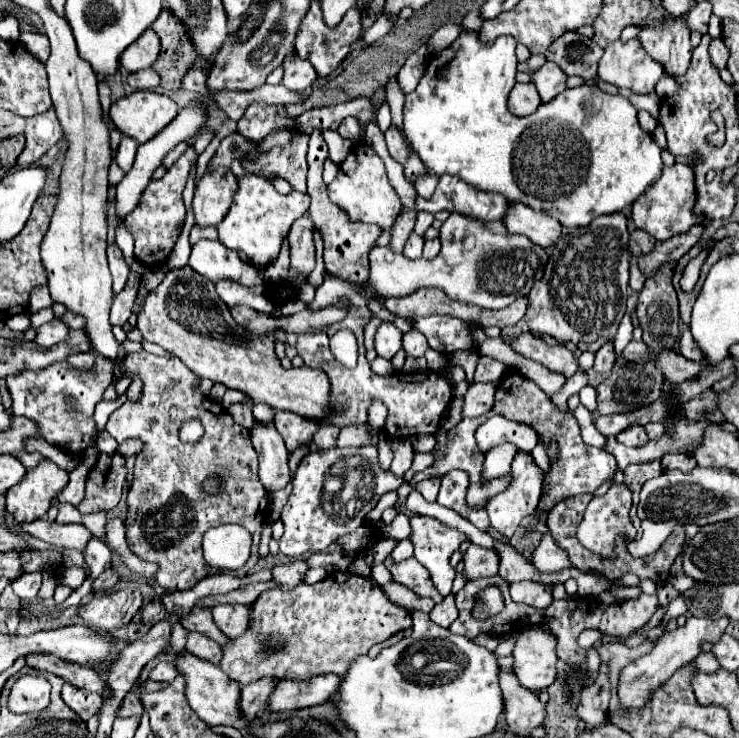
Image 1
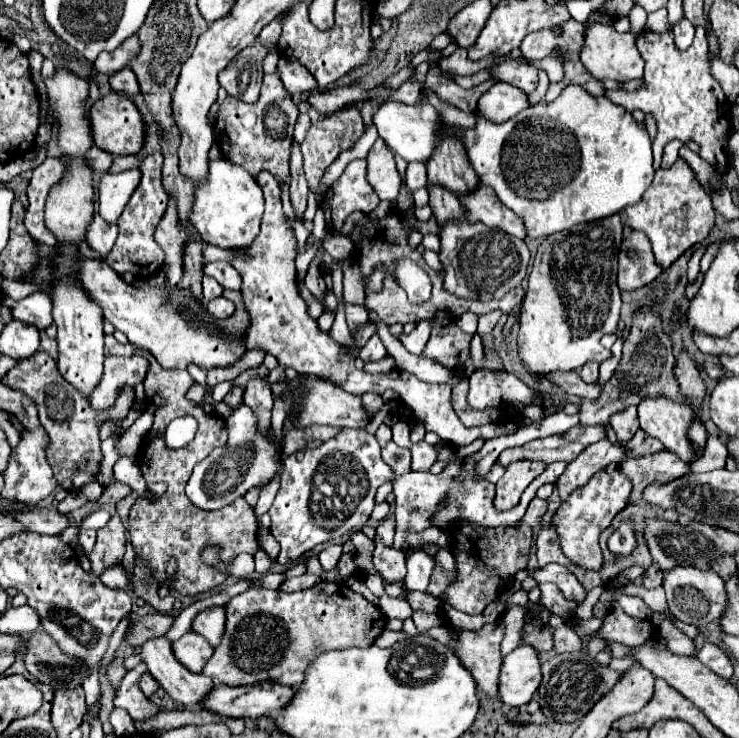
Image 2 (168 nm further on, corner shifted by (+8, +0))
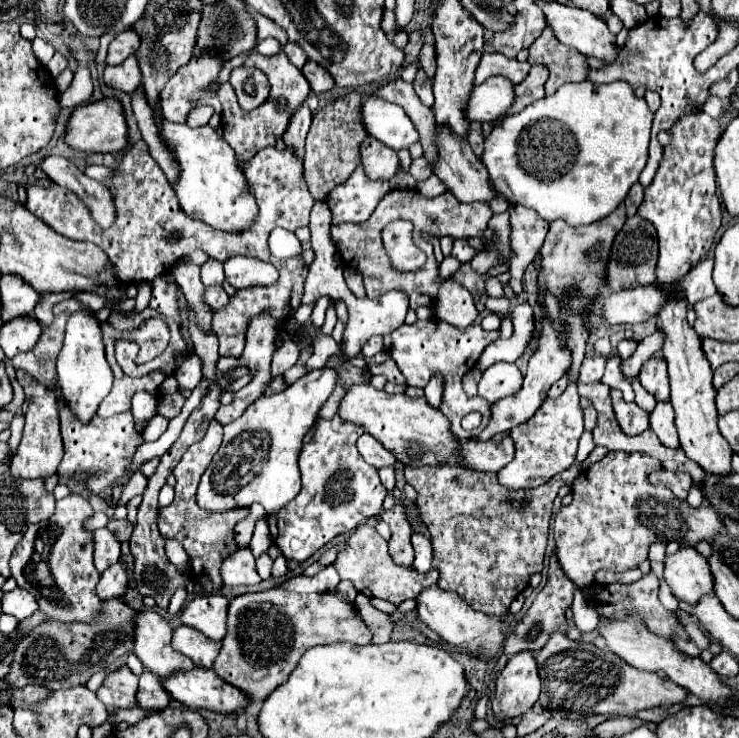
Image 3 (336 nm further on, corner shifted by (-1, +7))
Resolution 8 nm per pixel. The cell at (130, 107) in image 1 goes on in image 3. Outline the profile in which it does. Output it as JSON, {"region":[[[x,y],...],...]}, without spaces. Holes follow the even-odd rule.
{"region":[[[103,97],[101,101],[87,103],[71,115],[67,121],[67,135],[65,135],[67,145],[79,151],[87,153],[119,153],[129,149],[129,127],[125,121],[125,111],[119,99],[115,97]]]}

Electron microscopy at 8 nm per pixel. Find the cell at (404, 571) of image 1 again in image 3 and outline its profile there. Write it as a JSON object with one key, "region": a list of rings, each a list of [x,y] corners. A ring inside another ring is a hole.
{"region":[[[397,503],[389,511],[383,511],[381,519],[391,527],[389,539],[389,553],[397,565],[411,565],[413,563],[413,545],[411,545],[411,527],[403,515],[403,505]]]}

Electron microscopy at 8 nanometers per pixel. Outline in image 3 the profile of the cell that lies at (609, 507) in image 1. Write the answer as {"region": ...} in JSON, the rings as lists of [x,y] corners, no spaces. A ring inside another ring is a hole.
{"region":[[[611,451],[603,461],[591,465],[587,471],[583,471],[577,481],[571,485],[573,501],[567,507],[561,507],[555,517],[555,545],[559,553],[559,563],[563,571],[569,575],[571,581],[575,581],[579,587],[591,585],[593,575],[599,569],[625,573],[629,569],[637,569],[641,561],[647,557],[647,547],[651,543],[671,543],[677,541],[679,545],[697,545],[699,541],[709,541],[723,533],[723,519],[717,511],[709,509],[707,505],[701,505],[697,509],[689,507],[685,501],[679,501],[665,489],[663,485],[649,483],[647,475],[657,471],[661,463],[649,455],[643,453],[623,453],[623,451]]]}

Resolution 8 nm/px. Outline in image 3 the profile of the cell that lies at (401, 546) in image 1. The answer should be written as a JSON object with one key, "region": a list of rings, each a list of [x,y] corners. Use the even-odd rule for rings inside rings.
{"region":[[[337,415],[331,421],[317,419],[313,439],[303,445],[299,455],[301,493],[289,501],[289,505],[281,507],[277,515],[267,517],[273,543],[287,559],[301,563],[333,537],[349,533],[359,523],[383,513],[387,489],[383,487],[377,469],[357,451],[357,439],[361,433],[361,427],[341,421]]]}

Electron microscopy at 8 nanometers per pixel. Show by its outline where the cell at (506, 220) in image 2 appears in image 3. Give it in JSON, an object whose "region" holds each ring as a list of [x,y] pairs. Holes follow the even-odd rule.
{"region":[[[437,133],[437,145],[441,149],[441,159],[437,161],[437,169],[435,175],[445,183],[445,187],[461,201],[461,203],[491,203],[497,193],[489,183],[489,171],[485,169],[483,161],[477,159],[477,155],[473,153],[473,149],[469,147],[469,143],[465,141],[457,141],[457,137],[453,137],[451,133],[445,133],[445,137],[441,137],[441,133]]]}

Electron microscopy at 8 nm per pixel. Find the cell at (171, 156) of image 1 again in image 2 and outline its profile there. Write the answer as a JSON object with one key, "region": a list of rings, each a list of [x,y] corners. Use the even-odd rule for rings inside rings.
{"region":[[[129,155],[124,157],[115,157],[112,166],[109,169],[109,173],[117,174],[123,172],[124,170],[130,170],[138,168],[141,160],[139,160],[137,155]]]}

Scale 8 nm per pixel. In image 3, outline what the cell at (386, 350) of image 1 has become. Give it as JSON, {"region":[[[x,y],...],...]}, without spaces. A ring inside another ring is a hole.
{"region":[[[381,335],[371,337],[371,339],[365,343],[365,347],[363,347],[363,355],[365,355],[365,357],[373,357],[373,355],[377,355],[377,353],[381,353],[381,351],[383,351],[383,337],[381,337]]]}

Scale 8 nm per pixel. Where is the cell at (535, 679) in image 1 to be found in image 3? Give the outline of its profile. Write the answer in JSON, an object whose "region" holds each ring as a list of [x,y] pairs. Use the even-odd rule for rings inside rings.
{"region":[[[531,651],[513,655],[497,677],[493,695],[493,713],[499,721],[515,719],[527,713],[539,697],[539,669]]]}

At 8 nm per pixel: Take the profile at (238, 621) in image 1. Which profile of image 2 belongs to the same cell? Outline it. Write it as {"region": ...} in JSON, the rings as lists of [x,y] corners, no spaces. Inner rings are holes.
{"region":[[[206,608],[196,614],[192,620],[192,632],[202,634],[212,648],[220,644],[222,634],[224,634],[224,620],[226,620],[226,610],[224,608]]]}

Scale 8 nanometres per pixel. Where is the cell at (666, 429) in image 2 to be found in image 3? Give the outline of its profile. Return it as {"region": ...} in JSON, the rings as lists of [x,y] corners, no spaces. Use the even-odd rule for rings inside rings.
{"region":[[[657,353],[653,355],[639,373],[641,385],[657,399],[657,401],[669,401],[669,375],[667,375],[667,365],[663,361],[663,357]]]}

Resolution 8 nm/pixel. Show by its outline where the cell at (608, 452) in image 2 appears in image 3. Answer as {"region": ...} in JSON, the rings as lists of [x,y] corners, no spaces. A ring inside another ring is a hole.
{"region":[[[455,453],[449,457],[449,461],[441,465],[425,465],[425,467],[405,467],[405,479],[409,485],[415,487],[417,505],[421,511],[421,521],[431,531],[431,543],[433,543],[433,567],[439,567],[441,579],[439,587],[447,591],[455,591],[463,601],[469,603],[471,609],[483,611],[489,615],[503,617],[511,605],[511,601],[527,587],[529,575],[539,573],[543,569],[545,559],[545,545],[549,535],[549,509],[553,507],[553,497],[563,485],[573,485],[573,481],[581,475],[581,465],[573,463],[563,473],[557,473],[557,477],[549,479],[545,485],[537,489],[529,489],[529,493],[509,493],[503,485],[499,485],[497,475],[489,471],[475,471],[465,469],[461,465],[461,457]],[[509,497],[529,497],[529,509],[525,513],[517,513],[517,509],[509,509],[509,503],[505,501]]]}

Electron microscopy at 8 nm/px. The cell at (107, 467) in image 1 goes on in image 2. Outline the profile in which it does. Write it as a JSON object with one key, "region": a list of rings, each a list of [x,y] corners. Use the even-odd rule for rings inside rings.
{"region":[[[114,482],[112,486],[108,486],[102,494],[102,498],[98,502],[106,502],[106,504],[118,504],[120,500],[124,500],[128,494],[132,492],[130,486],[122,484],[122,482]]]}

